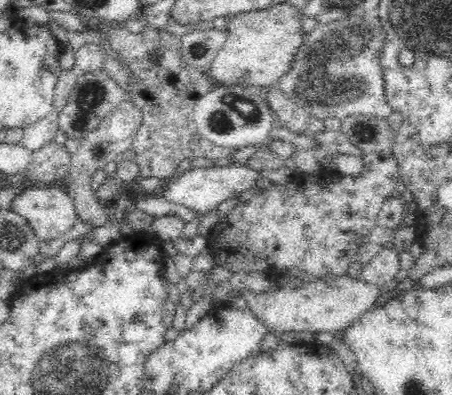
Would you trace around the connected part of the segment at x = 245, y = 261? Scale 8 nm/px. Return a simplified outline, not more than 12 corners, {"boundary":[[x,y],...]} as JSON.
{"boundary":[[391,149],[359,175],[283,182],[211,230],[233,273],[347,275],[402,181]]}

